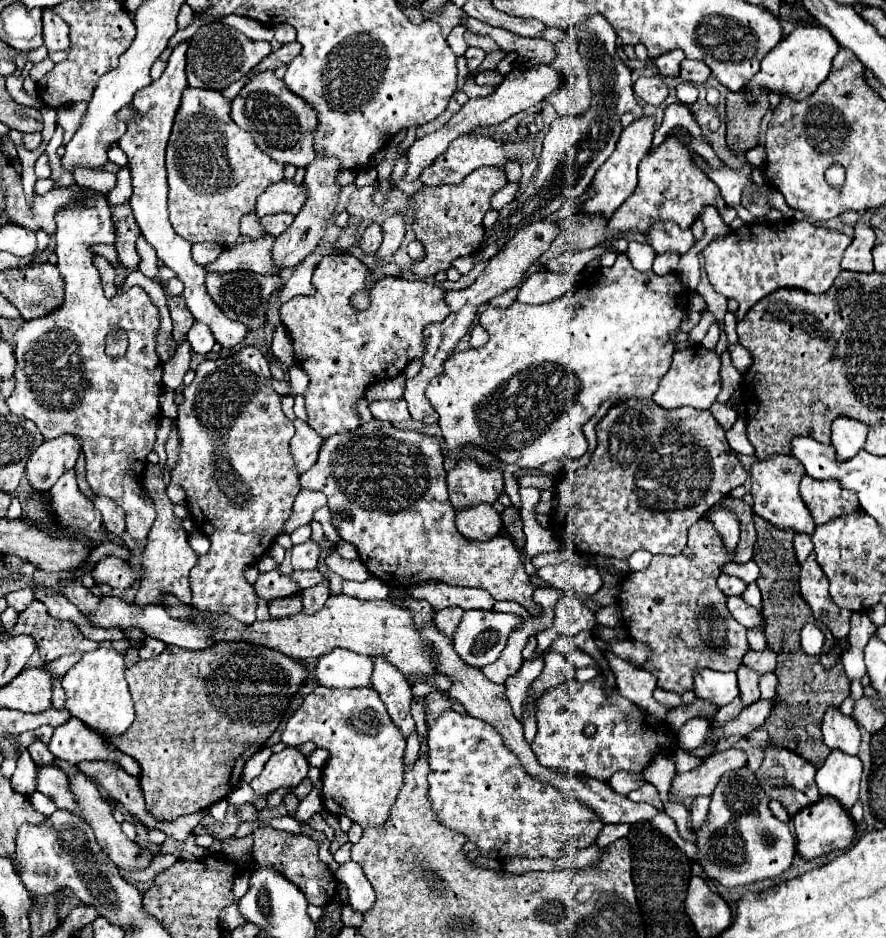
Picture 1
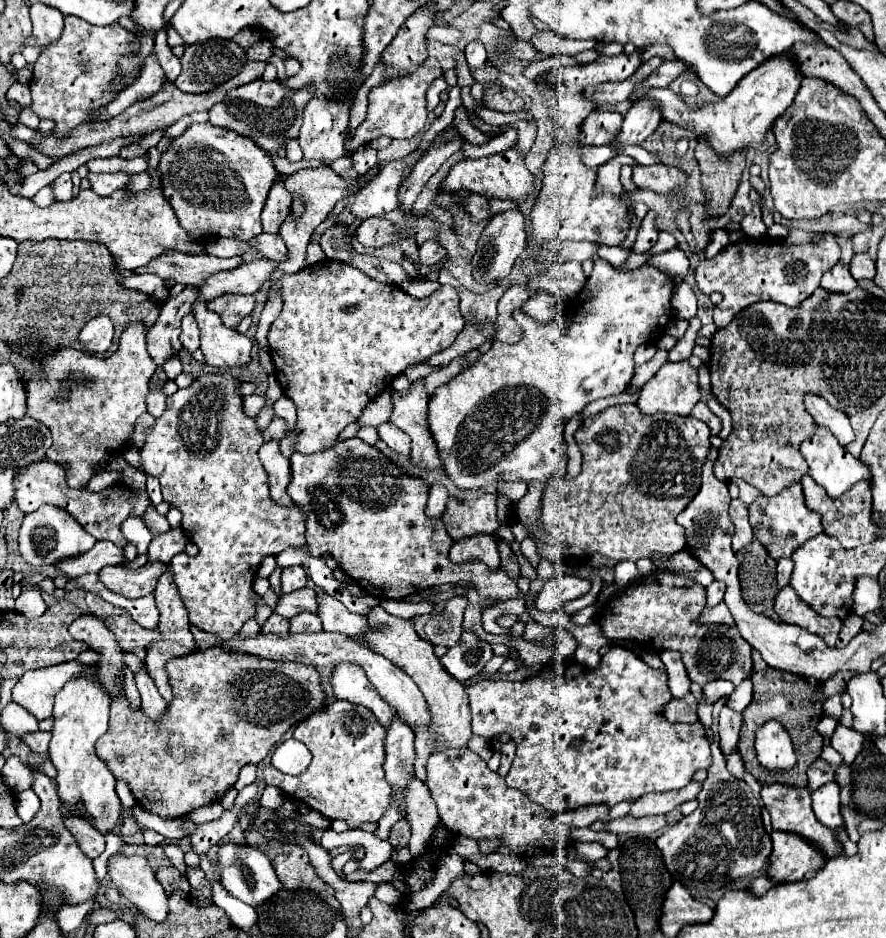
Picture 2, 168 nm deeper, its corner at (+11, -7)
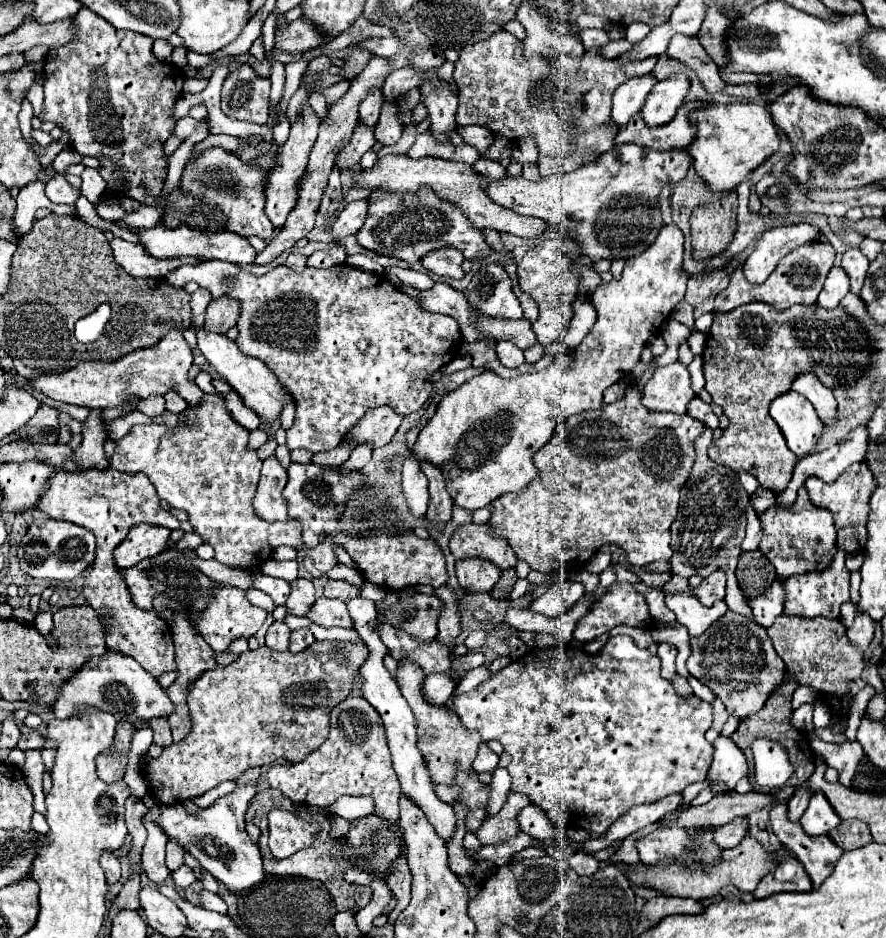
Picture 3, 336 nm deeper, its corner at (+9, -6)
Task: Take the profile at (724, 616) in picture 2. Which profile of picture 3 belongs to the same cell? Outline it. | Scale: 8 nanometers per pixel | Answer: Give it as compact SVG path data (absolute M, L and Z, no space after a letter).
M690 592L666 594L664 602L676 614L676 620L688 628L690 636L700 636L712 622L722 618L726 614L726 610L728 610L726 602L722 602L722 600L716 602L714 606L706 608Z

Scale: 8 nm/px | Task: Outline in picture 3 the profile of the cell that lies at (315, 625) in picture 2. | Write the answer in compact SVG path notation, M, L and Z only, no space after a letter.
M300 628L300 630L294 630L292 634L290 634L290 652L302 652L302 650L306 650L310 644L314 642L314 636L312 636L312 632L308 630L308 628Z

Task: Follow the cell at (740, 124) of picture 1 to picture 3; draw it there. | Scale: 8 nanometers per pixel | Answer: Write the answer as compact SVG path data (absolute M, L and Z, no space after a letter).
M736 192L722 194L710 204L698 206L692 212L692 256L706 260L722 254L736 232Z

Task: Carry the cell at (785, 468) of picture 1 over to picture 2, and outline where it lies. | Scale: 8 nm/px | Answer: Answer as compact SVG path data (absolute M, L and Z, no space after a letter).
M792 483L790 487L786 487L782 493L774 497L758 495L748 509L750 509L750 525L754 531L754 537L768 549L768 553L774 559L790 557L792 551L800 547L806 539L822 533L820 517L806 507L800 483Z

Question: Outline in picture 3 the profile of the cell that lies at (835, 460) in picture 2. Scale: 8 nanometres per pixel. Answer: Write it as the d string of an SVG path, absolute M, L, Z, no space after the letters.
M784 392L770 402L770 416L780 426L788 448L804 458L818 444L822 432L822 420L812 410L810 402L798 392Z

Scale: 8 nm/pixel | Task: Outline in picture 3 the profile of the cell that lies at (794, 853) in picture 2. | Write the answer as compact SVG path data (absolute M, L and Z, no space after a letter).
M782 862L774 874L768 874L762 878L758 888L752 892L756 900L768 898L778 892L810 892L810 878L806 878L806 872L802 870L800 862Z

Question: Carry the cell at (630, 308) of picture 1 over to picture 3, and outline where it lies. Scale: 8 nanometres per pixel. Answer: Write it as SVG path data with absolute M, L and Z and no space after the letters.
M668 224L660 230L658 242L654 242L646 254L626 260L620 280L602 282L592 294L592 304L598 312L594 328L578 348L574 348L568 356L556 358L550 368L520 374L516 378L500 378L494 372L484 372L462 384L458 390L444 394L434 416L418 434L418 440L412 446L412 456L418 462L430 462L442 470L446 490L456 506L464 510L478 510L488 506L500 494L522 490L522 486L530 484L530 480L536 478L532 456L554 436L556 424L572 414L600 408L602 392L622 380L638 364L642 346L646 346L648 338L664 326L672 308L684 298L688 276L682 272L682 244L684 234L680 228L676 224Z

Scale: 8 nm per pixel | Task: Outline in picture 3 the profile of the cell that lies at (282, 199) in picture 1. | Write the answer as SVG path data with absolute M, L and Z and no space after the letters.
M388 154L378 158L376 166L366 170L366 172L358 172L354 174L356 184L364 184L370 190L376 188L384 188L384 190L392 190L392 192L414 192L418 190L418 186L430 186L434 192L438 192L438 196L456 202L458 208L462 208L462 212L468 214L470 222L474 222L474 226L480 228L492 228L498 232L508 232L520 238L538 238L546 232L546 222L540 218L530 218L530 216L520 216L514 214L514 210L504 208L500 204L496 204L494 200L490 200L488 192L486 192L486 184L482 184L482 180L478 178L480 174L470 166L470 164L462 164L462 162L450 162L450 160L440 160L440 158L408 158L404 154Z

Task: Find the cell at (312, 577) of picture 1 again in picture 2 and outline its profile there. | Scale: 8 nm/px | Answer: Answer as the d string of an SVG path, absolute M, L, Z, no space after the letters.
M318 593L318 617L322 619L324 631L338 631L344 635L360 635L368 627L362 615L350 613L338 599L328 593Z

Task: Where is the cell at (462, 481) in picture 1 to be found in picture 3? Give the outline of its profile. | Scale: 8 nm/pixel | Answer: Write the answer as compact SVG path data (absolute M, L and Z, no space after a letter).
M466 524L450 538L450 552L456 560L482 558L496 564L500 570L516 566L516 554L506 540L490 538L486 524Z

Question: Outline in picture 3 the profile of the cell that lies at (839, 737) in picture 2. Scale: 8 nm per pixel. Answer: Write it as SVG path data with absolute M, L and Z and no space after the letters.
M810 736L810 748L814 750L814 754L826 758L826 764L830 768L836 768L838 770L838 782L844 784L844 786L850 786L854 774L856 774L856 768L858 768L858 762L862 760L862 748L858 746L858 742L844 742L842 746L832 746L832 744L826 744L822 742L818 736Z

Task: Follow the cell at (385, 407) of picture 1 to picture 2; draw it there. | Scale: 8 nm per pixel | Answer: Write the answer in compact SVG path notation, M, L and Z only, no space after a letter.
M384 421L384 423L380 423L376 429L378 429L380 439L382 439L388 447L396 449L396 451L402 453L402 455L410 455L410 439L408 439L408 435L404 435L404 431L400 431L400 427L396 427L396 425L390 423L390 421Z

